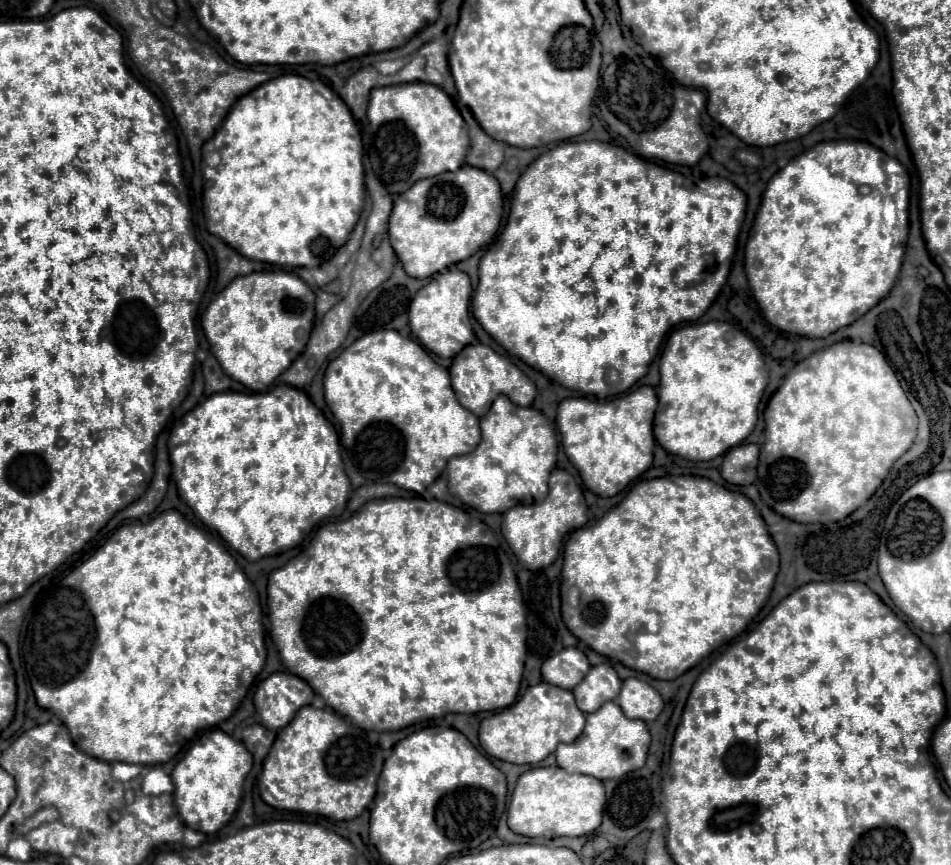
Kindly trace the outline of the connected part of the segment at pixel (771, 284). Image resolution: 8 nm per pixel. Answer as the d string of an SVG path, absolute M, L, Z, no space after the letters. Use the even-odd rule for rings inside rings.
M818 140L810 150L796 156L784 170L780 170L776 176L772 176L764 190L760 210L754 220L754 230L750 232L750 238L746 244L748 282L750 282L752 292L756 290L756 302L762 308L766 320L784 332L792 332L792 334L806 336L806 338L826 338L832 332L836 332L838 328L850 326L854 320L864 316L864 312L874 308L892 290L892 286L898 280L909 231L909 189L909 175L897 159L884 154L880 148L858 140ZM866 188L872 190L872 192L868 192L868 196L872 196L872 198L862 198L862 192L866 192Z

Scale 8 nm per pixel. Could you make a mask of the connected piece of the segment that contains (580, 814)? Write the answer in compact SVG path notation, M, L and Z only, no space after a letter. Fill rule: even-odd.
M558 766L532 768L524 772L516 782L508 806L508 826L516 834L528 838L584 836L600 826L605 806L606 795L600 780L584 774L568 774Z

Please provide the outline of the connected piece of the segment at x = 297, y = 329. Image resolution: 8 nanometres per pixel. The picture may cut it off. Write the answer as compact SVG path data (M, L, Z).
M252 272L250 276L238 276L218 294L218 298L206 308L202 316L202 328L210 342L212 354L224 372L256 392L266 390L274 378L278 378L296 360L308 342L312 322L314 294L302 278L290 272Z

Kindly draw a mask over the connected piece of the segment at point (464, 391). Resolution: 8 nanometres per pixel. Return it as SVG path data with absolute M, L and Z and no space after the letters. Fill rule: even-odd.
M470 344L468 348L464 348L464 352L454 356L450 376L458 402L476 416L484 416L500 394L506 394L514 404L520 406L530 406L536 398L534 382L514 362L510 362L506 356L494 352L490 346L484 344Z

